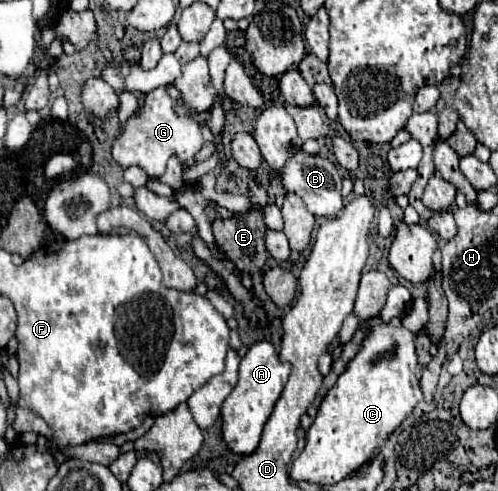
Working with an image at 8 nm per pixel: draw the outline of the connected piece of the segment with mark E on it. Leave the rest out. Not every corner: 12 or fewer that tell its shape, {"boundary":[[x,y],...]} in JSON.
{"boundary":[[250,177],[254,211],[214,219],[216,243],[248,275],[258,273],[264,247],[266,187]]}

